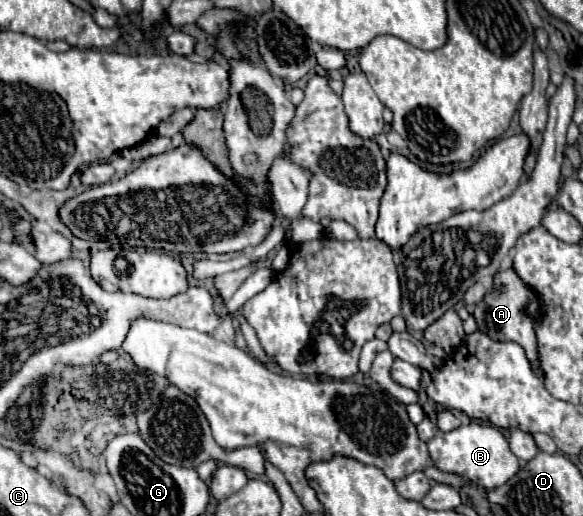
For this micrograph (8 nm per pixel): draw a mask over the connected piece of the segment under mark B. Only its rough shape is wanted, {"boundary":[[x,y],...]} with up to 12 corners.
{"boundary":[[476,421],[428,441],[438,469],[484,489],[520,471],[508,439]]}

